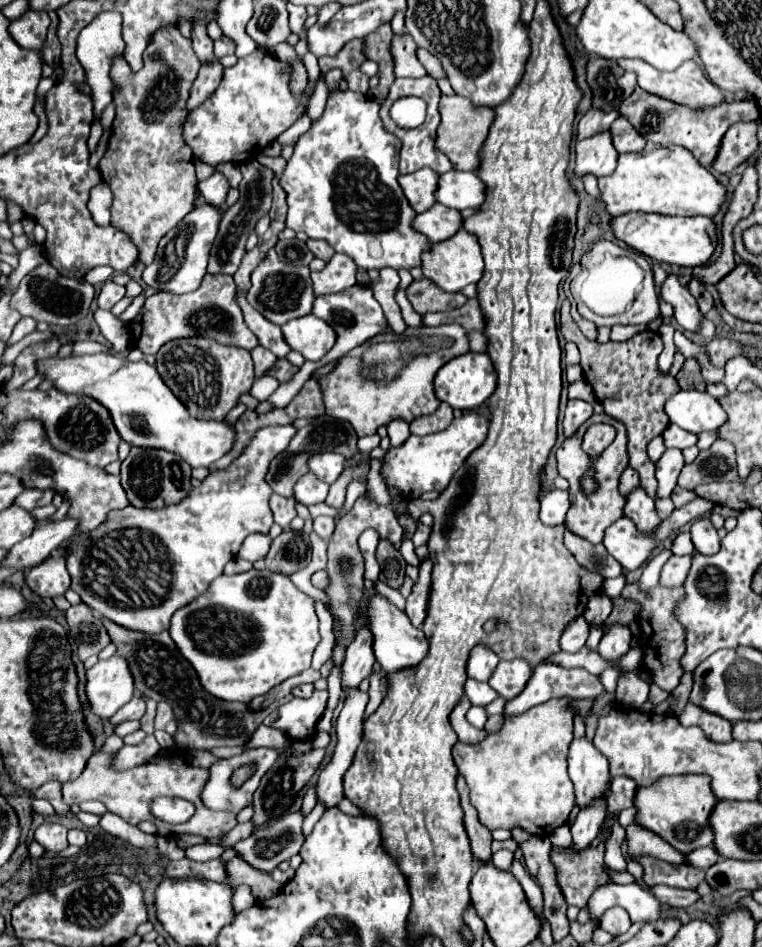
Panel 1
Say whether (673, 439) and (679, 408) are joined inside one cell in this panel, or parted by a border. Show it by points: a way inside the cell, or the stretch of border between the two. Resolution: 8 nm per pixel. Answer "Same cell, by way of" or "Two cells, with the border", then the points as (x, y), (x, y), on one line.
Two cells, with the border (670, 423), (676, 424), (677, 426), (679, 426), (679, 428), (682, 428), (687, 432), (692, 432), (693, 434), (697, 435)

